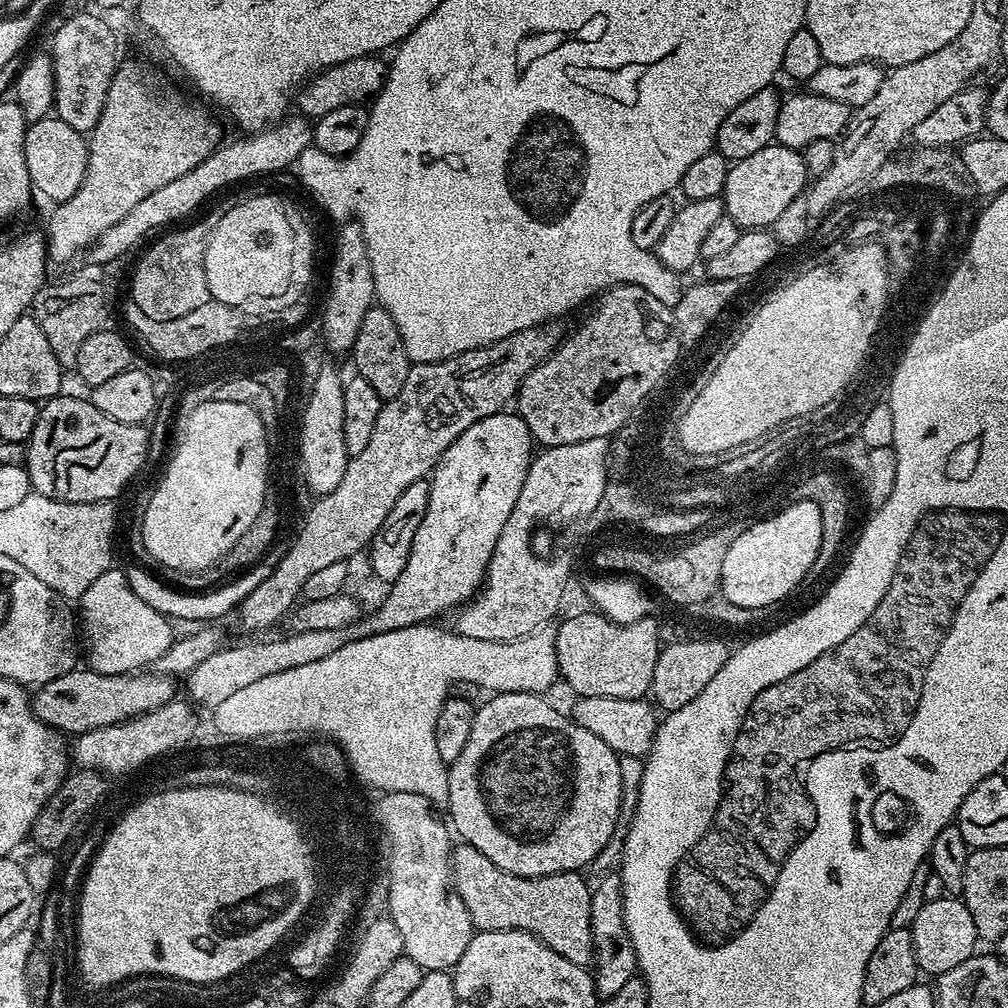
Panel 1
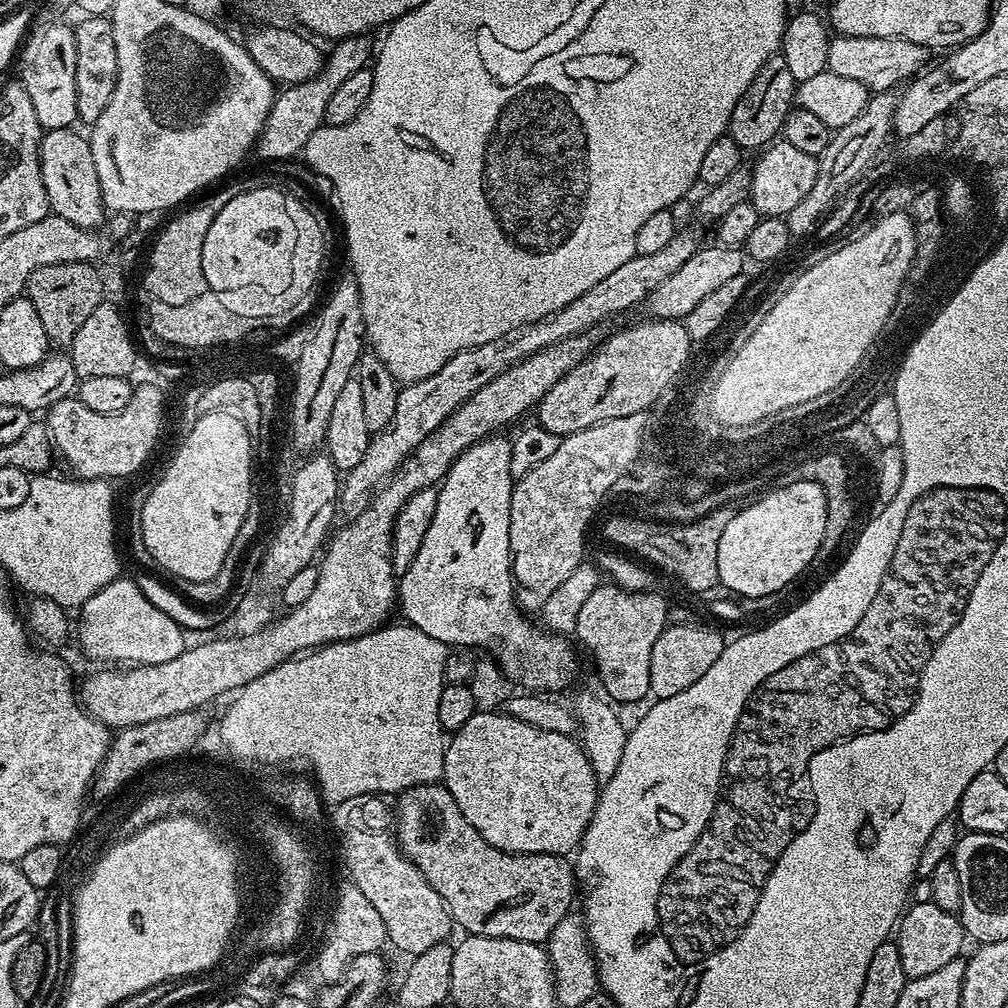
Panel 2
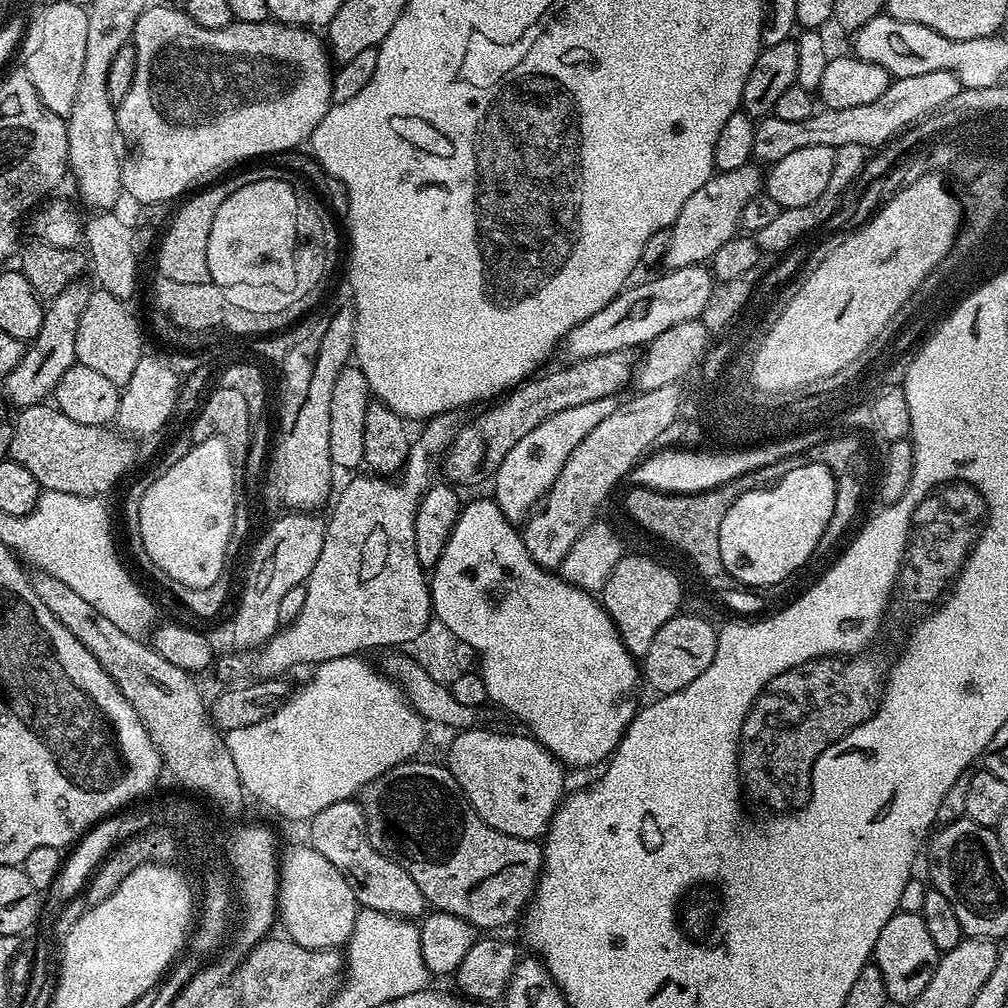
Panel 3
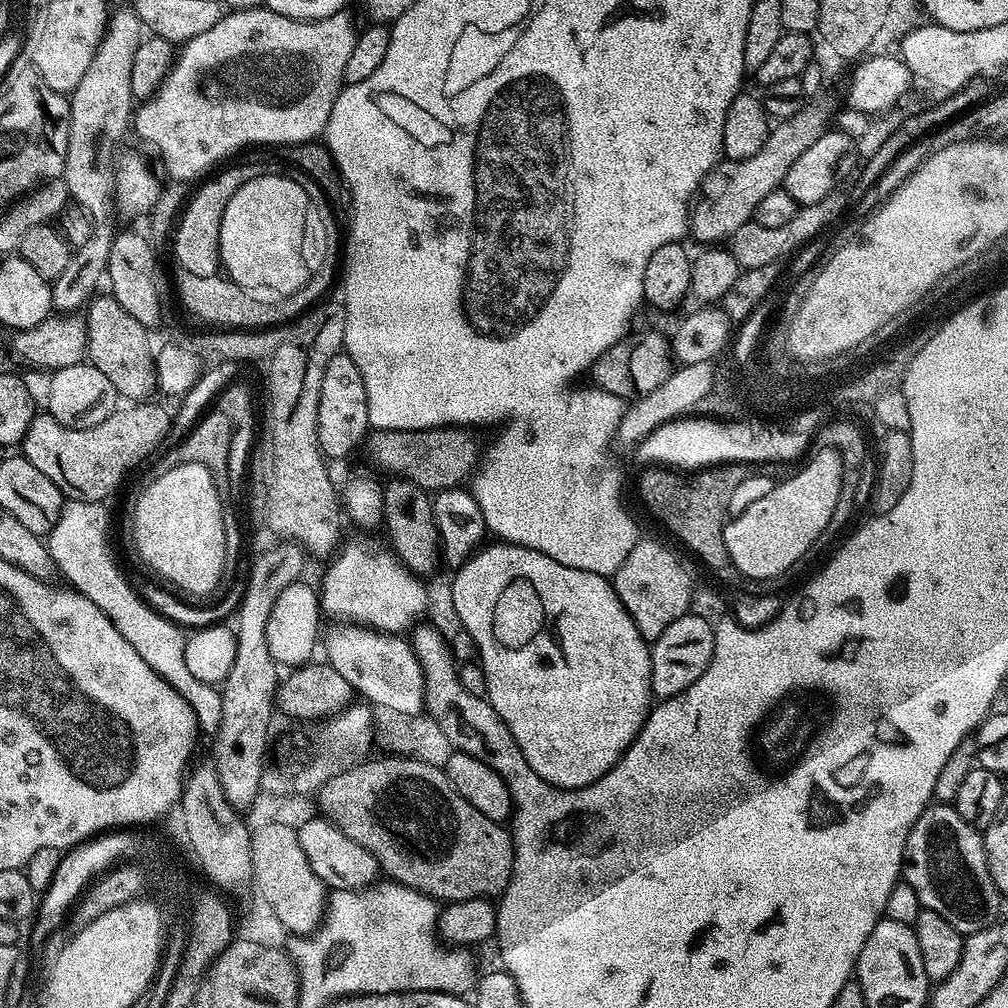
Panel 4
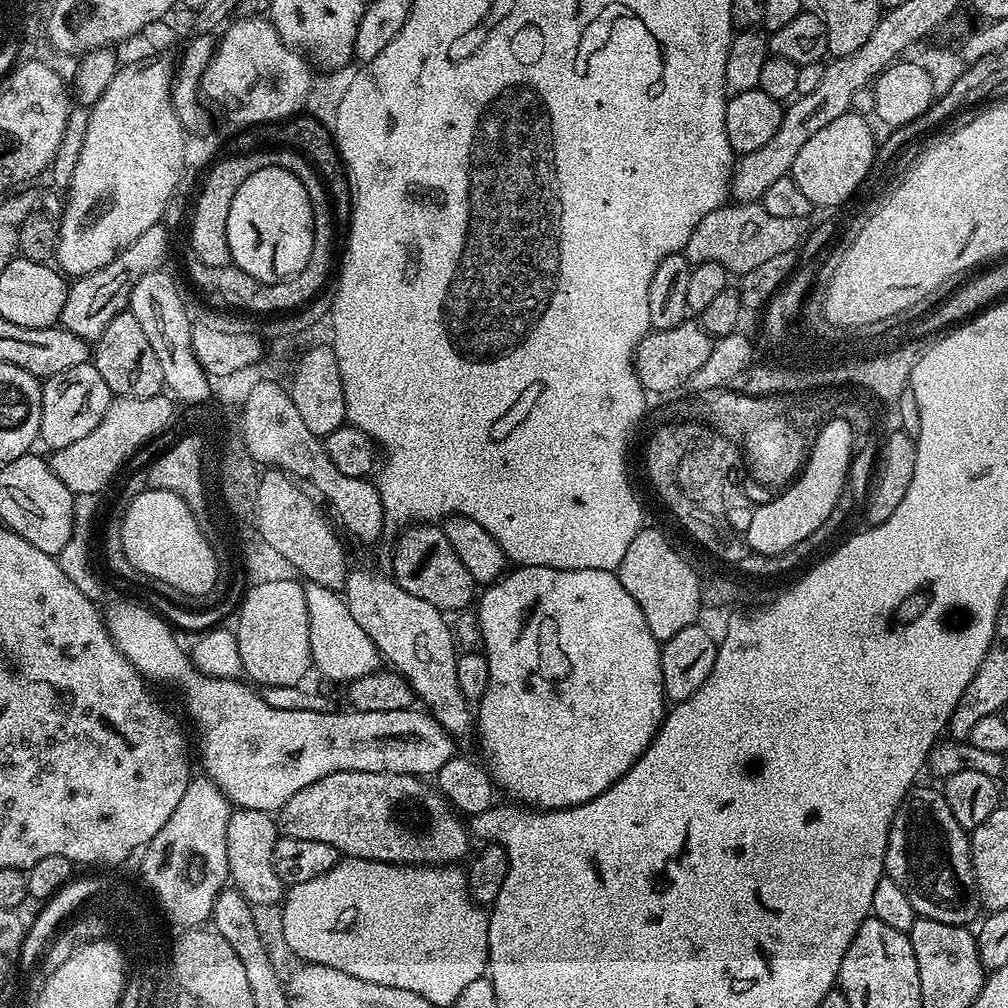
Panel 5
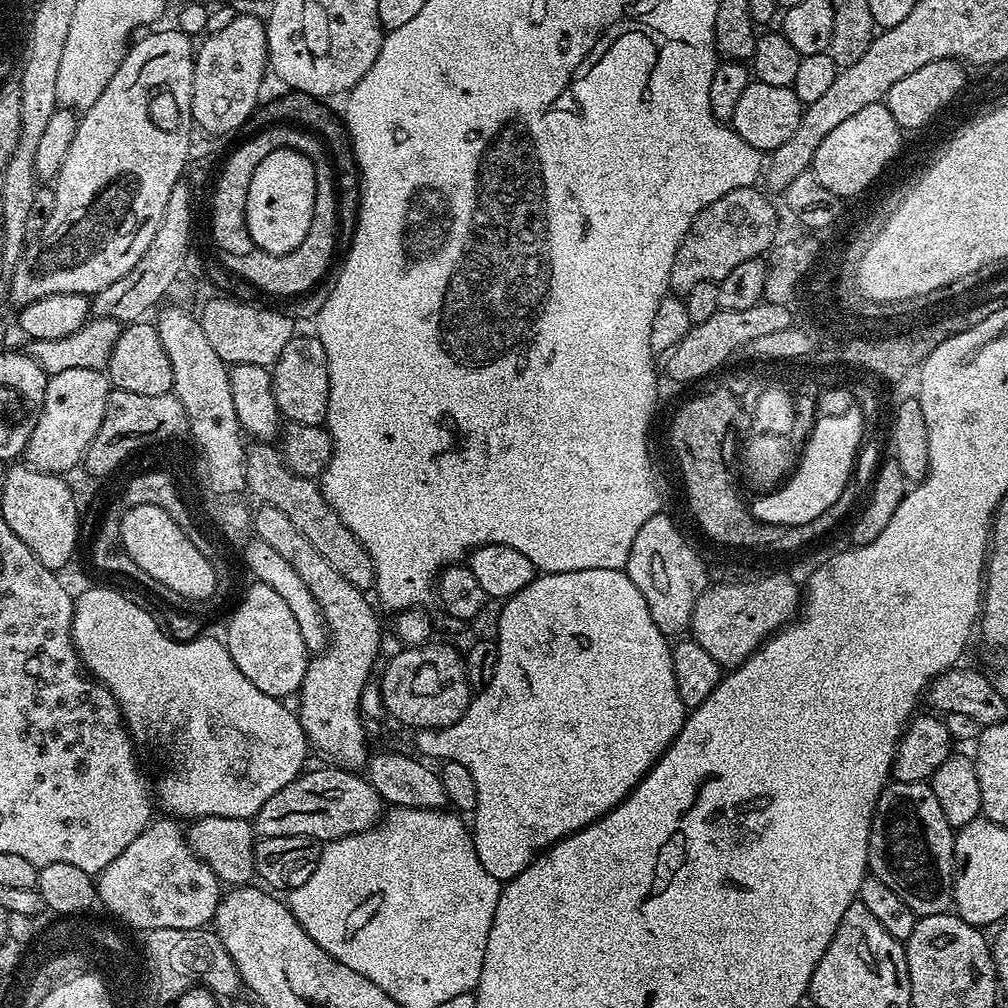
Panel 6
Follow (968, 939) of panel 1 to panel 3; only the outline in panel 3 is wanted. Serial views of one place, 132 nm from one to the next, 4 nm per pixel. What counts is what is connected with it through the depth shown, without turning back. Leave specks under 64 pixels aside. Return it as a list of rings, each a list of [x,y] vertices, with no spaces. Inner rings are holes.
[[[895,912],[882,926],[882,934],[878,934],[878,942],[872,951],[872,960],[876,968],[882,970],[882,982],[886,982],[888,999],[894,1005],[911,1006],[926,990],[926,982],[934,978],[936,964],[941,958],[940,951],[934,946],[934,938],[930,938],[930,930],[926,930],[926,922],[918,912]]]

